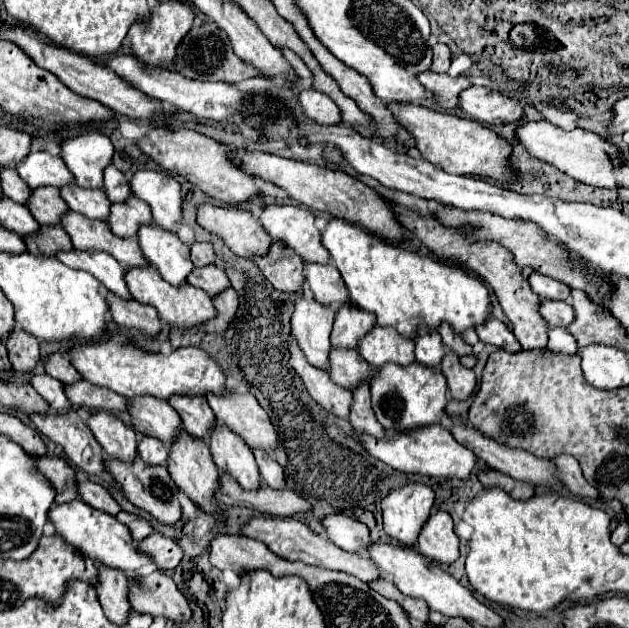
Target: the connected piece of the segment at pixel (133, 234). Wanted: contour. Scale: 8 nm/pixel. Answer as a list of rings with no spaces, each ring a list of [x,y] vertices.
[[[132,196],[126,204],[112,204],[108,226],[120,238],[138,238],[140,224],[152,224],[152,212],[146,202]]]

